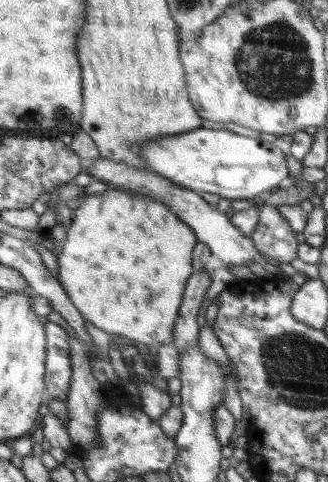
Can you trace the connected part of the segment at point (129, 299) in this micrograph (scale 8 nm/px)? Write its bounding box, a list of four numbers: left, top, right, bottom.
[57,187,199,349]

